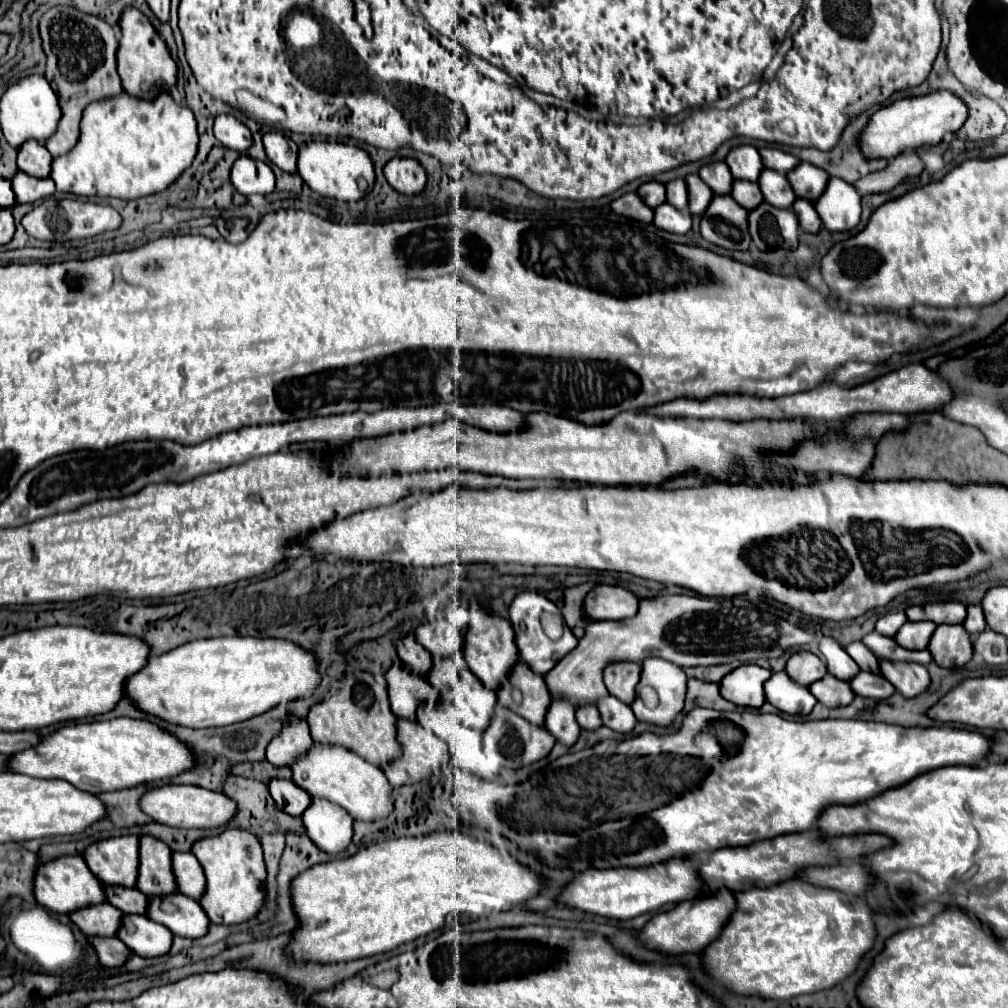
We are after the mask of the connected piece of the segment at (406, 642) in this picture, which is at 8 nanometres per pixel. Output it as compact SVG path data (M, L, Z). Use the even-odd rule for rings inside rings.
M413 634L405 636L403 640L397 640L395 646L397 646L397 654L399 654L401 662L403 662L405 668L409 668L413 674L415 674L415 672L421 674L421 670L425 670L425 672L431 670L431 666L433 666L431 654L429 654L421 644L417 644L417 640L415 640Z

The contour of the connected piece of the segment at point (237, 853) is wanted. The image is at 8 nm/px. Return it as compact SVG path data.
M229 828L215 838L203 838L195 842L191 852L197 856L207 876L207 890L201 898L201 906L213 924L241 924L259 914L265 904L267 870L257 836L245 830Z

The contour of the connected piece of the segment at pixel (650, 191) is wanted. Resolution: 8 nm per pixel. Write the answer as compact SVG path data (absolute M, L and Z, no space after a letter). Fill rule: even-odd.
M645 182L639 186L637 190L639 198L643 198L643 202L647 202L647 206L657 208L659 204L665 202L665 186L661 182Z

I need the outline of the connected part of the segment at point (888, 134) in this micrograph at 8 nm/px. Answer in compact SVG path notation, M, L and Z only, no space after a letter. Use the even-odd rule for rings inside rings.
M931 92L917 98L905 98L877 110L861 132L863 154L869 158L895 158L903 148L919 148L923 144L941 142L945 132L959 130L967 120L967 106L951 92Z

